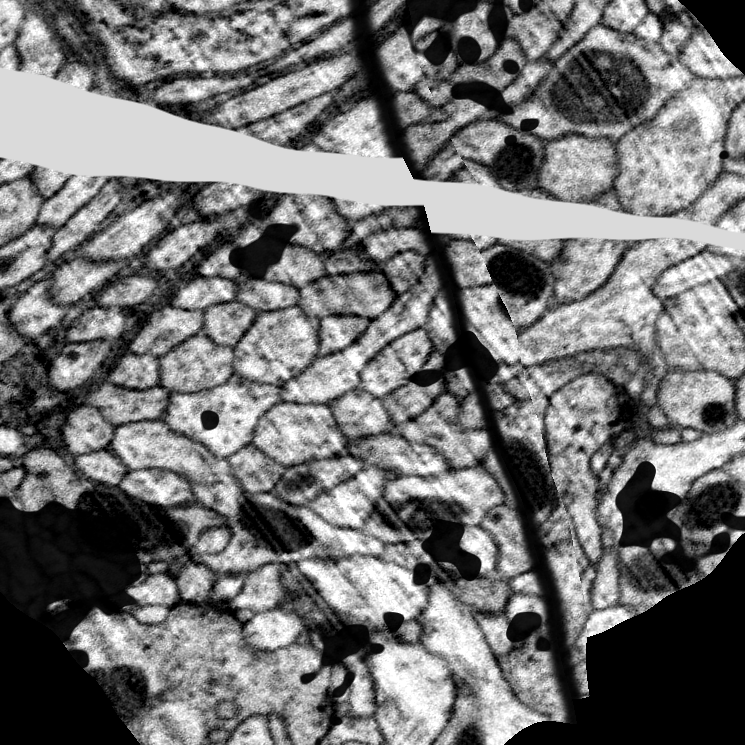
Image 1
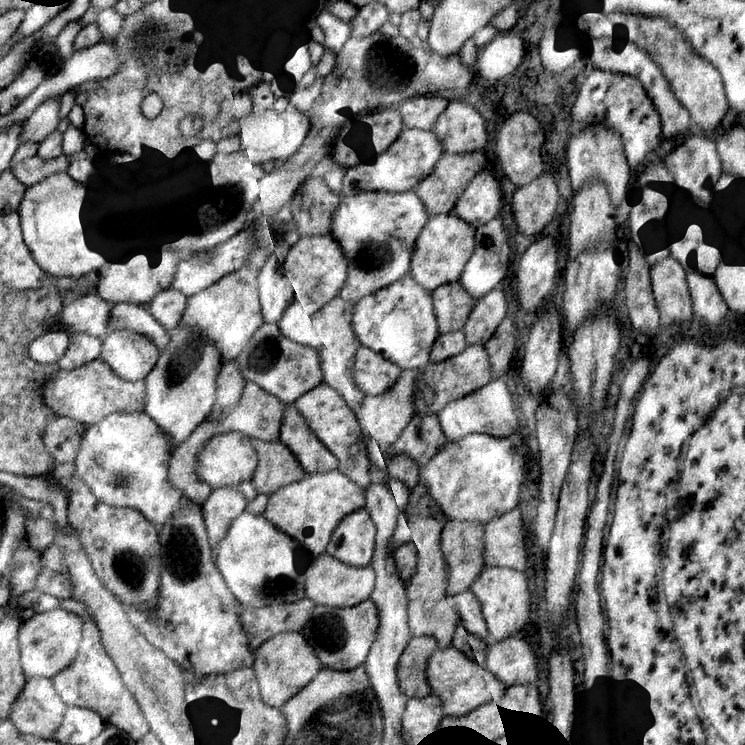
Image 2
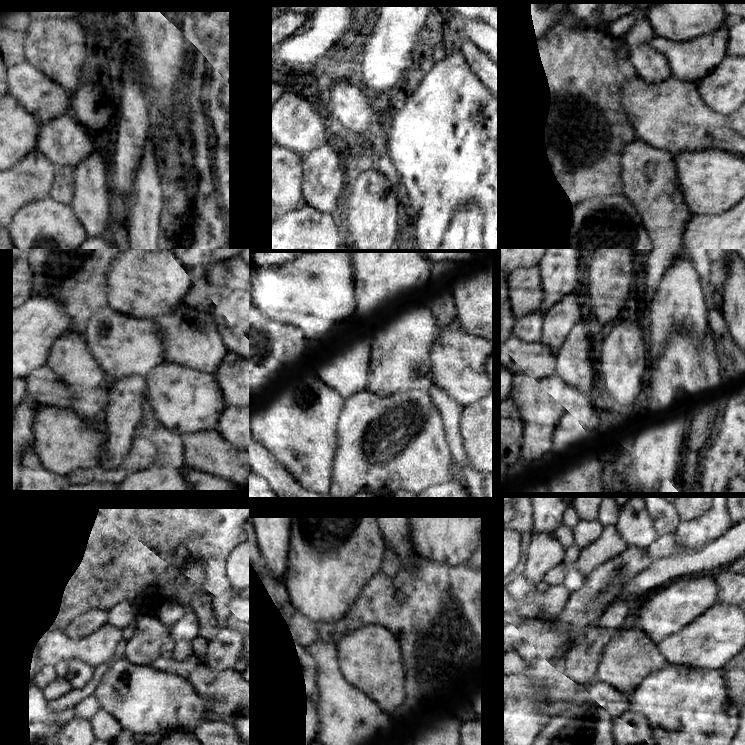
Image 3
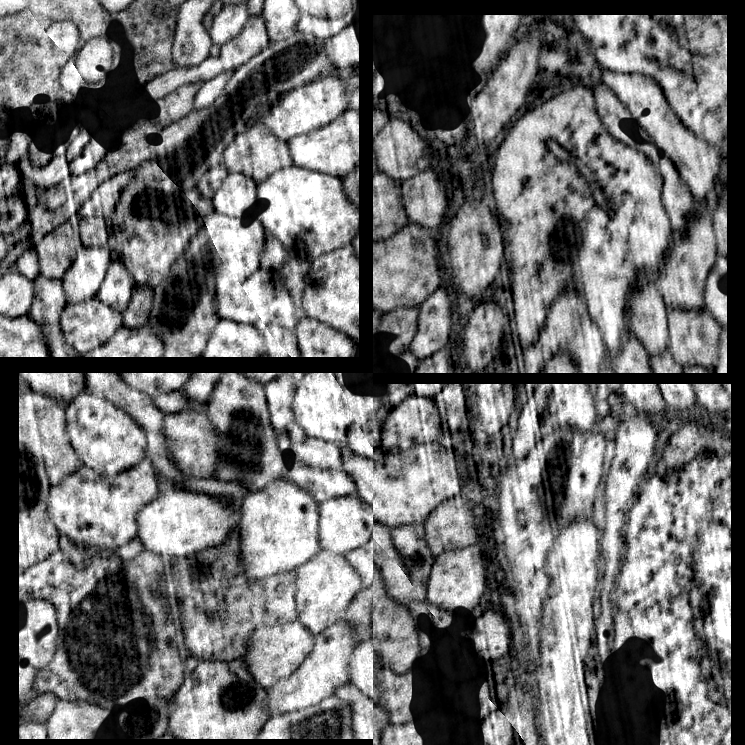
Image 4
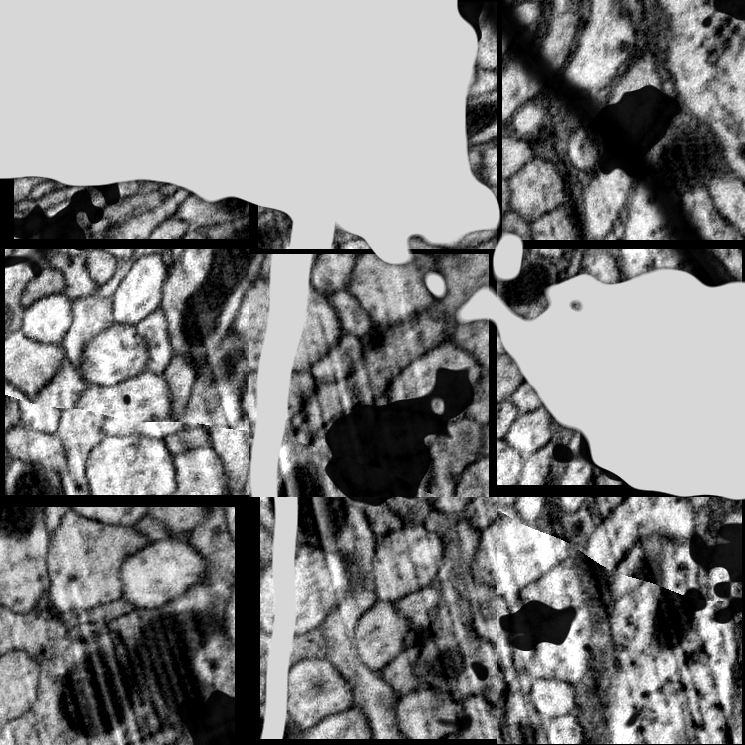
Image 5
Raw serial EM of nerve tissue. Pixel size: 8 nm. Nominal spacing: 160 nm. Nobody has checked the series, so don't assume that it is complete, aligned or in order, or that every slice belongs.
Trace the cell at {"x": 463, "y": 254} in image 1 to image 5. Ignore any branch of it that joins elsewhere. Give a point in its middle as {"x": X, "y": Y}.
{"x": 380, "y": 637}

